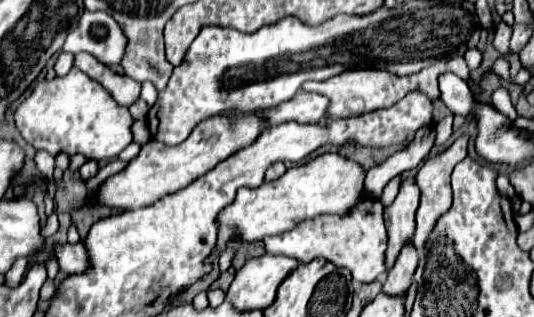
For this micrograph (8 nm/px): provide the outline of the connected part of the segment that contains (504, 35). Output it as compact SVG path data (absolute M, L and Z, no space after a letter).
M500 21L496 25L496 31L494 31L494 37L492 37L492 45L502 53L506 55L508 53L508 41L510 41L510 33L512 33L512 27L506 25L504 21Z

